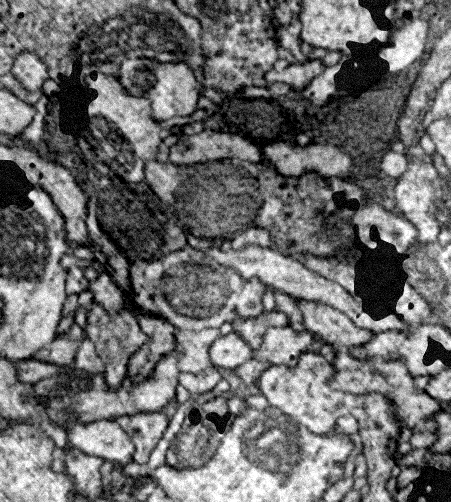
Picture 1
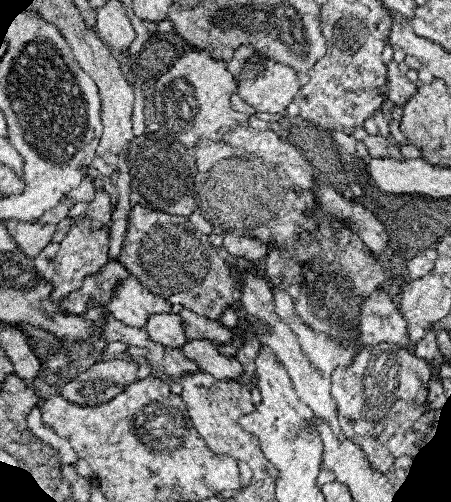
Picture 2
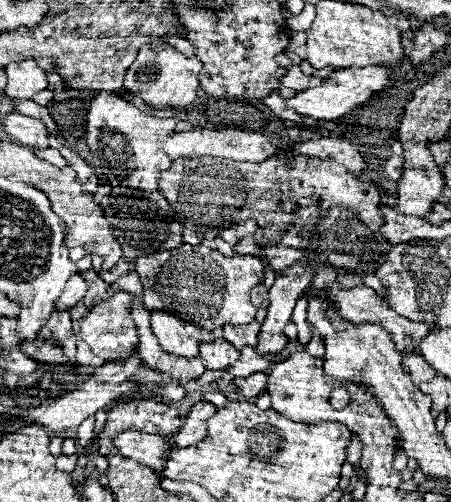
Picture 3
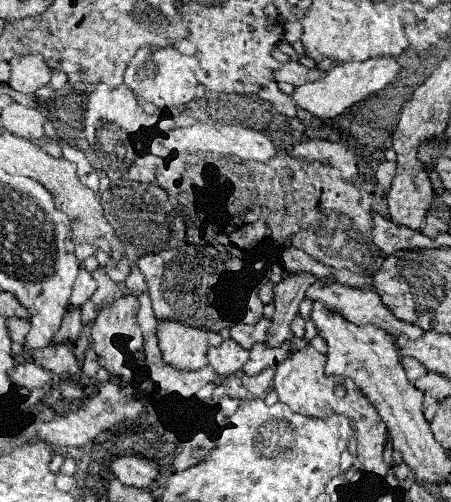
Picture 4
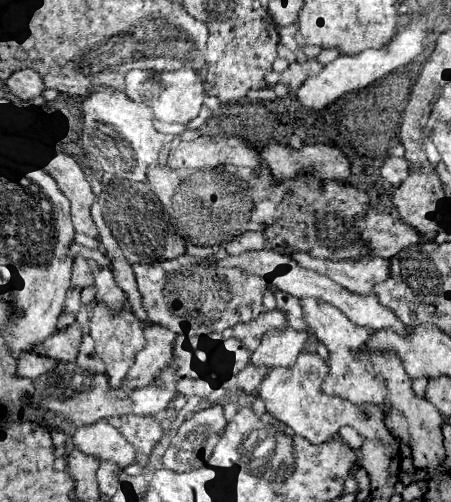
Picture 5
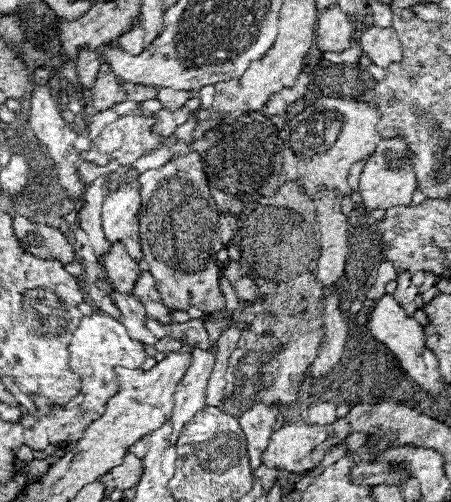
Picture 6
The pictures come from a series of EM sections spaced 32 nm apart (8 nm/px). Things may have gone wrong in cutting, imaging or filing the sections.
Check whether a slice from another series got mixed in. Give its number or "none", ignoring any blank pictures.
none

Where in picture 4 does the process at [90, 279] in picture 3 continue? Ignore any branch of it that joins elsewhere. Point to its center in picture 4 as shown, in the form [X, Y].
[107, 292]

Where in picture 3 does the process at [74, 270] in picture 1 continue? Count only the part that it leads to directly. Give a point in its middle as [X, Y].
[76, 289]

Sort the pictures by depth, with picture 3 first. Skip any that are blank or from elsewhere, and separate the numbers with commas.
3, 4, 6, 2, 5, 1

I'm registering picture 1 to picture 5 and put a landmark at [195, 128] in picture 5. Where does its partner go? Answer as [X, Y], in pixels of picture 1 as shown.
[195, 122]

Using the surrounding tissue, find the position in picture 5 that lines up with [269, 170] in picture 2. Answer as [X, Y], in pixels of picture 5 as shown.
[221, 173]

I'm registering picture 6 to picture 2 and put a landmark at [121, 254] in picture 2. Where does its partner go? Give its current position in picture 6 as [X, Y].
[147, 171]

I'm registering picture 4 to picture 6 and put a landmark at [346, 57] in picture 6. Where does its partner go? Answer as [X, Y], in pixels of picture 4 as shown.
[45, 109]

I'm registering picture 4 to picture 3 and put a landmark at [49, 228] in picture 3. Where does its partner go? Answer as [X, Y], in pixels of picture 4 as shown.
[52, 225]

